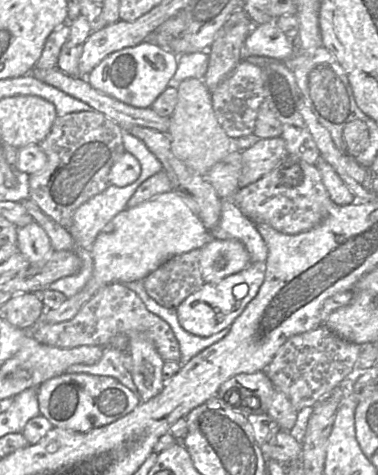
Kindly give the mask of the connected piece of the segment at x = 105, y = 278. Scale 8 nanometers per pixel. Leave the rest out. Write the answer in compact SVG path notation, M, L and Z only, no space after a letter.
M176 191L159 194L118 213L97 235L90 248L93 271L85 286L59 307L46 309L41 321L60 323L72 319L99 290L112 283L143 280L168 259L201 249L211 239L192 200Z

